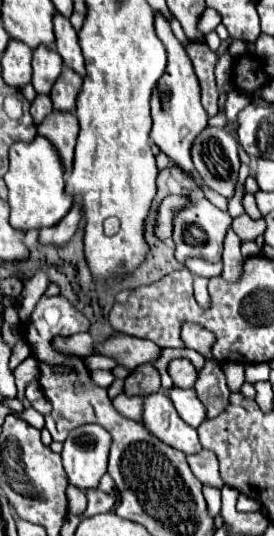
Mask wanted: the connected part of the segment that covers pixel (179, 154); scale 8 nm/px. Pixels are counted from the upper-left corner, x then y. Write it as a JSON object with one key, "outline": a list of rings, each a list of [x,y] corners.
{"outline":[[[155,16],[155,32],[159,36],[159,40],[165,44],[167,48],[167,68],[165,74],[159,78],[159,82],[153,88],[153,96],[151,96],[151,118],[153,118],[153,128],[151,128],[151,140],[159,146],[159,150],[175,164],[179,166],[187,176],[191,176],[195,180],[195,184],[205,192],[205,196],[217,206],[217,208],[227,208],[227,200],[221,198],[215,190],[207,188],[205,182],[201,180],[201,176],[195,172],[193,160],[191,160],[191,146],[193,140],[207,128],[209,116],[205,112],[205,108],[201,106],[201,96],[199,96],[199,84],[197,84],[197,76],[193,72],[191,60],[185,52],[185,48],[181,46],[181,42],[173,36],[171,26],[167,22],[163,22],[163,18]]]}

